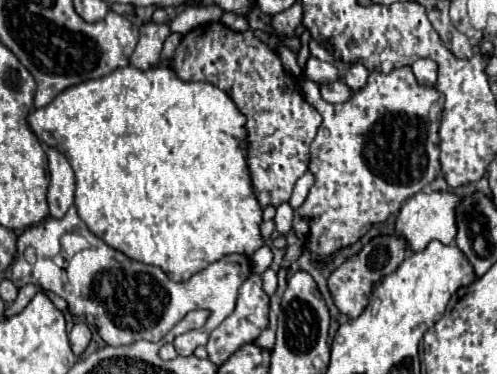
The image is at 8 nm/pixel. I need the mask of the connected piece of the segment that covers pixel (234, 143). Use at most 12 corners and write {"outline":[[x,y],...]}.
{"outline":[[130,67],[28,115],[96,237],[172,281],[264,245],[218,87]]}

